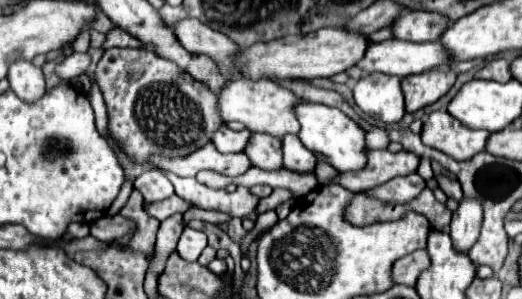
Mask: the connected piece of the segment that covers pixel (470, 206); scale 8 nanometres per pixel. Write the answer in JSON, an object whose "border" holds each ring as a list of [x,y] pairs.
{"border":[[[464,198],[460,202],[460,208],[452,214],[452,224],[450,224],[452,246],[466,254],[474,246],[474,242],[478,240],[480,226],[482,226],[480,202],[472,202],[470,198]]]}

